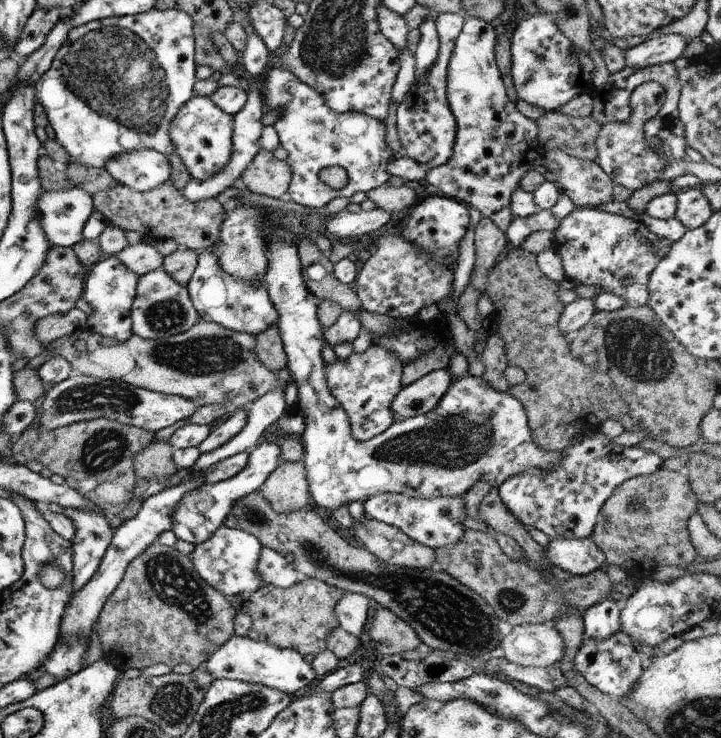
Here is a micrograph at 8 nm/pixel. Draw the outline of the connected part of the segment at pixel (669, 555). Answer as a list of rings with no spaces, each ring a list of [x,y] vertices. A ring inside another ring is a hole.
[[[660,467],[649,475],[632,477],[619,484],[599,510],[589,538],[604,553],[605,564],[621,566],[622,570],[624,570],[624,564],[684,568],[697,561],[686,530],[688,519],[696,512],[696,509],[697,500],[685,478],[685,473],[671,472]],[[631,501],[637,501],[638,504],[631,507]]]

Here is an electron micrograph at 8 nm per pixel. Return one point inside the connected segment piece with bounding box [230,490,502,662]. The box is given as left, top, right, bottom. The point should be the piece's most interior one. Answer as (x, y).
(445, 616)

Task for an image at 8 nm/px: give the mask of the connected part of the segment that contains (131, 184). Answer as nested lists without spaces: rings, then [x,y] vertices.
[[[136,149],[115,156],[104,169],[119,185],[135,191],[159,187],[171,174],[166,156],[152,149]]]

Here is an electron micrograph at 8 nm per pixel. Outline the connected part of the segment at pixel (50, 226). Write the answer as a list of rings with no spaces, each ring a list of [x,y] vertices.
[[[73,186],[59,191],[42,190],[36,207],[49,245],[60,248],[82,240],[83,224],[93,210],[92,196]]]

